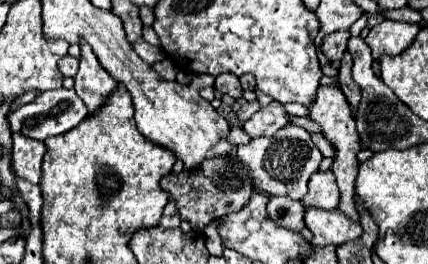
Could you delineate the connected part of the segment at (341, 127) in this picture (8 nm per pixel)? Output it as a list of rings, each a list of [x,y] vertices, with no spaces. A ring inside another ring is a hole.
[[[320,86],[314,104],[308,106],[310,110],[310,118],[316,120],[322,126],[324,136],[332,142],[332,146],[336,148],[336,158],[332,162],[332,172],[336,176],[338,188],[340,188],[340,204],[338,210],[342,210],[344,214],[348,214],[348,218],[358,220],[358,212],[354,208],[354,182],[356,182],[356,174],[358,174],[358,160],[356,154],[360,150],[360,138],[356,132],[356,124],[354,124],[354,116],[350,110],[350,104],[346,102],[346,96],[342,94],[342,90],[338,86]]]

